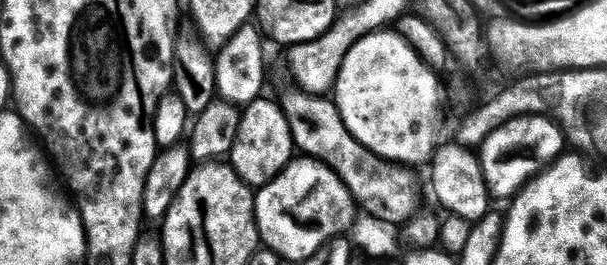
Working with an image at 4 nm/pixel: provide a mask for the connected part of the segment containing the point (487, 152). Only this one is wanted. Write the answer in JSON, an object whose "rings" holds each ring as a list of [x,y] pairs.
{"rings":[[[541,114],[529,116],[510,116],[505,119],[503,126],[498,126],[487,133],[480,147],[480,161],[482,175],[486,178],[486,186],[495,199],[513,199],[531,180],[538,177],[543,170],[554,165],[562,157],[568,146],[568,139],[562,133],[562,127],[554,121],[553,117]]]}

